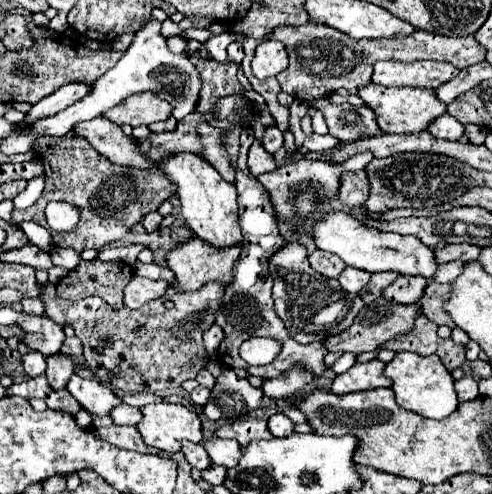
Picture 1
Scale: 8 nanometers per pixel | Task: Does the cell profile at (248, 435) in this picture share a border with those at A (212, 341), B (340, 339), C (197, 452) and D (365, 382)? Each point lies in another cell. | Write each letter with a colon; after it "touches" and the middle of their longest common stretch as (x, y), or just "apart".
A: apart
B: apart
C: apart
D: apart

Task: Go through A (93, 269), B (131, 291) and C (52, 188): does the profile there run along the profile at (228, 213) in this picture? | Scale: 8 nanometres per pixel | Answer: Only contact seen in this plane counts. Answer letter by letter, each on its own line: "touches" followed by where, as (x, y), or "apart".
A: apart
B: apart
C: touches (167, 178)

